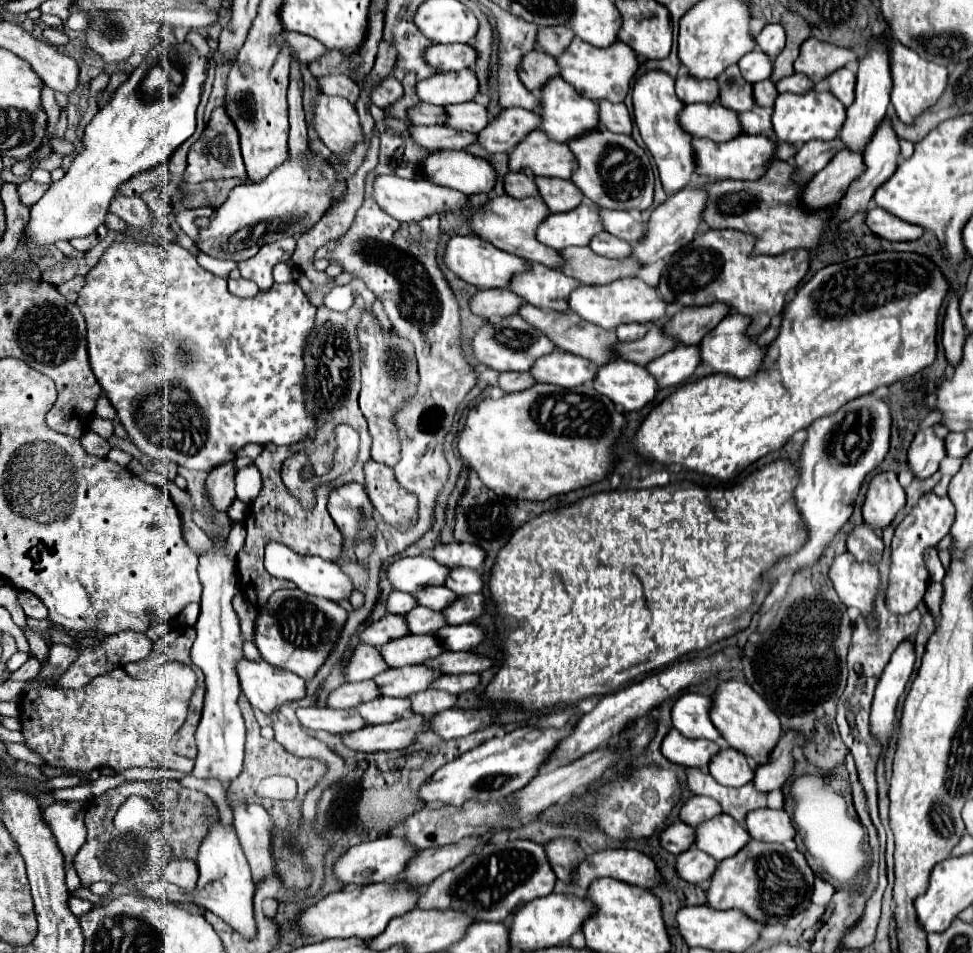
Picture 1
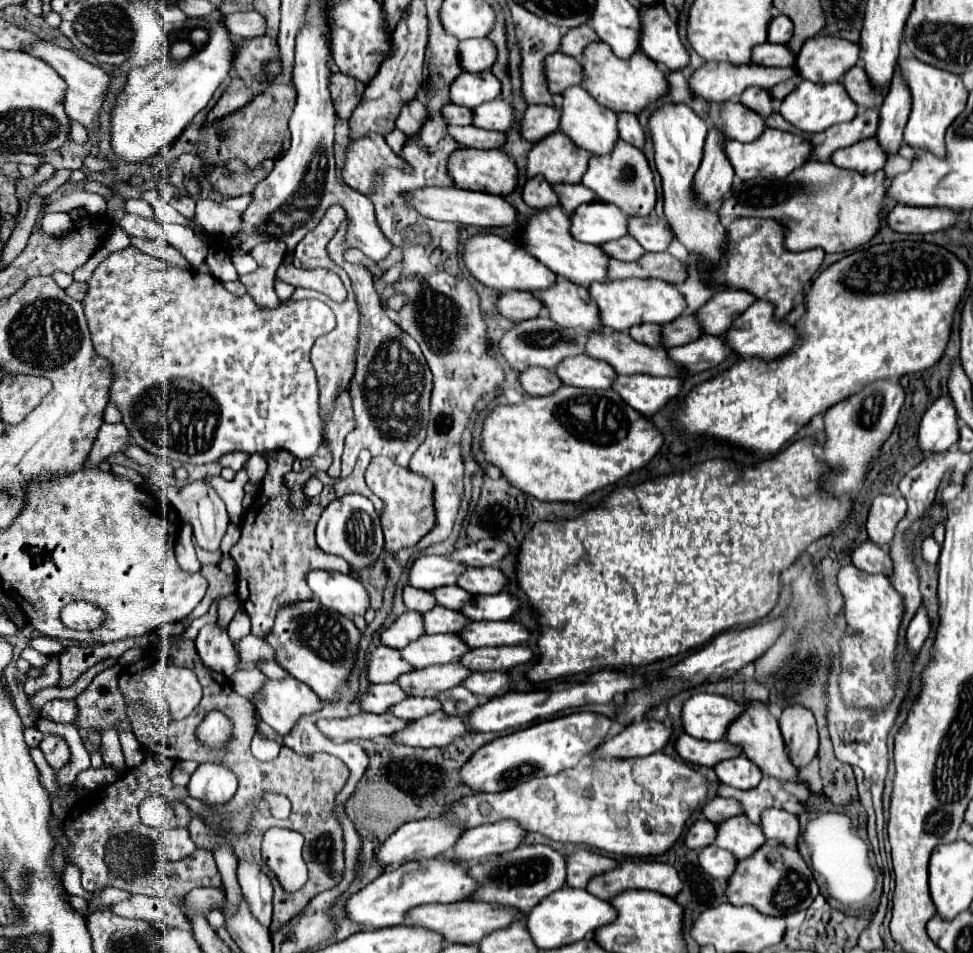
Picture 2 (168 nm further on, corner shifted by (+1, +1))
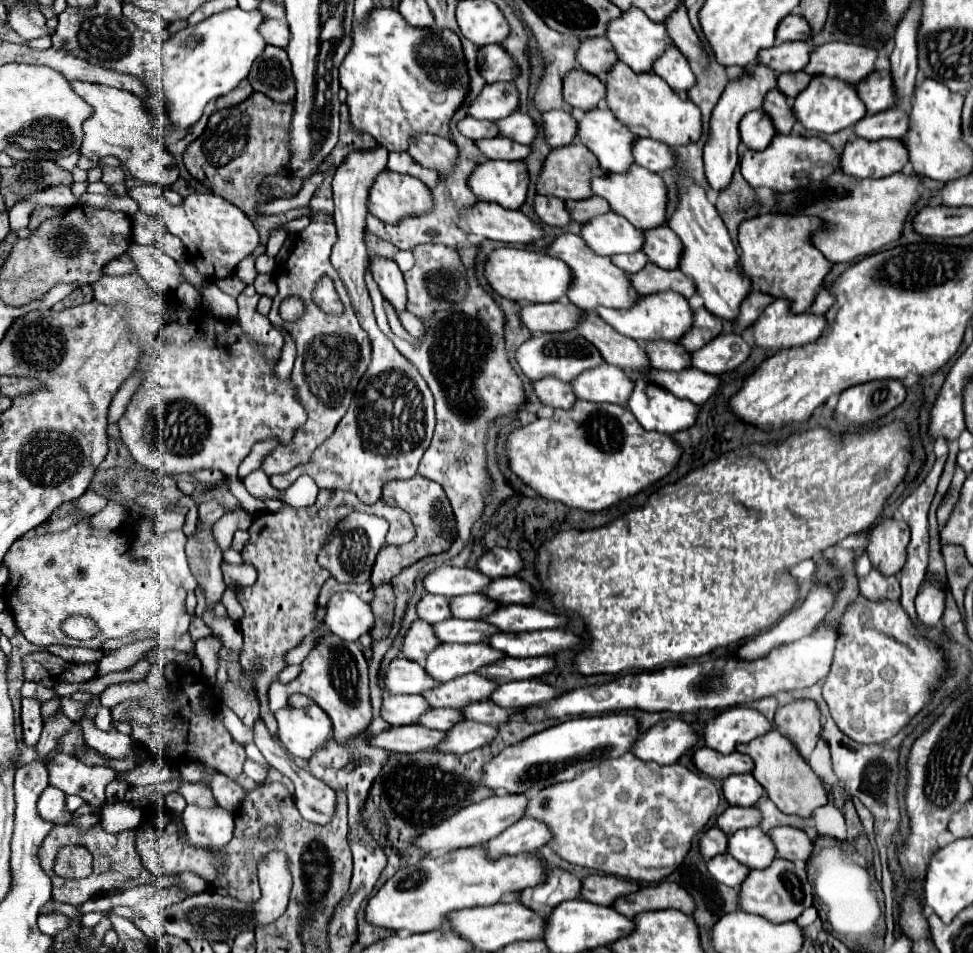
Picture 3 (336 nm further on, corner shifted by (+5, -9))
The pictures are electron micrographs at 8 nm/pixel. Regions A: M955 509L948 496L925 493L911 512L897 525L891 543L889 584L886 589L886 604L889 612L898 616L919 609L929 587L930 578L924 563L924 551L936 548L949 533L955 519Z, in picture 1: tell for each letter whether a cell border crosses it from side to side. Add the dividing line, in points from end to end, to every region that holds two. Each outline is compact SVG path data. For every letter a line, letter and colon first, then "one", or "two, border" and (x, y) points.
A: one

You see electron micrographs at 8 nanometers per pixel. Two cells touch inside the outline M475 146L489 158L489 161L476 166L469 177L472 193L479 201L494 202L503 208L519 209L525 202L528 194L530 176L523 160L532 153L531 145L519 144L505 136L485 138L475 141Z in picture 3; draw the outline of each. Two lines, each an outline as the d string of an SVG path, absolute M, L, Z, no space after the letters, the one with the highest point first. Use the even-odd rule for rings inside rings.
M505 136L475 141L475 146L489 158L500 161L523 161L532 153L531 145L519 144Z
M489 160L476 166L469 177L472 193L479 201L494 202L509 209L519 209L524 204L528 194L528 184L530 184L530 176L523 161Z

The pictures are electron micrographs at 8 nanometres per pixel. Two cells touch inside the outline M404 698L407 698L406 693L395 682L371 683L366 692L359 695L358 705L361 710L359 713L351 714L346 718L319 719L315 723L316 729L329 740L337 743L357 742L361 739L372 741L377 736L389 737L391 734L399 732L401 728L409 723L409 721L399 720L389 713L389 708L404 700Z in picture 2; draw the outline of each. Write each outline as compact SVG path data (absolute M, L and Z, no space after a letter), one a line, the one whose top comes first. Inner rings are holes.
M395 682L371 683L366 692L359 695L358 705L361 711L384 714L404 698L407 698L406 693Z
M360 711L346 718L319 719L316 729L329 740L337 743L357 742L361 739L390 736L408 725L409 721L399 720L389 712L374 714Z

